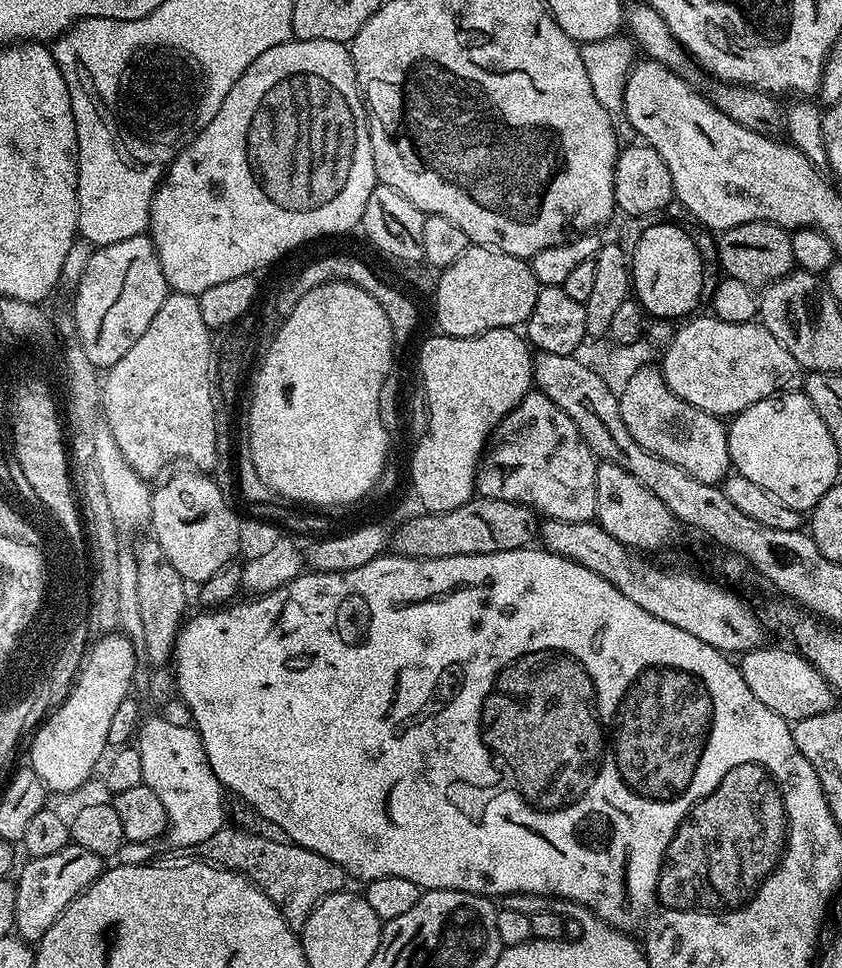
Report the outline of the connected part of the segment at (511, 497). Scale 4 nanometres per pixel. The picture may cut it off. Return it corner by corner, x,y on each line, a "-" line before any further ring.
529,391
510,414
501,418
490,440
490,451
483,457
478,473
480,496
525,504
549,520
595,521
597,457
586,446
570,414
558,410
544,392

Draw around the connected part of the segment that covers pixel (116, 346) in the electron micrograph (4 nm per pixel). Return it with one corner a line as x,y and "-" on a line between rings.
148,234
99,245
74,292
76,301
70,304
70,311
77,326
77,337
90,362
99,370
111,368
142,334
146,334
150,322
154,322
154,314
162,310
162,302
170,295
156,248

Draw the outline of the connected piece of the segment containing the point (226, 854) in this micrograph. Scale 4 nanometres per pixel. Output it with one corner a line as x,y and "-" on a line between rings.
225,826
218,834
206,838
194,850
201,861
216,865
217,868
229,868
232,872
240,872
250,882
258,885
278,906
278,910
286,918
290,927
303,929
306,918
332,892
341,891
345,887
346,874
342,866
332,864
322,854
294,844
287,839
271,840
268,836
259,836
256,832
247,832
244,828

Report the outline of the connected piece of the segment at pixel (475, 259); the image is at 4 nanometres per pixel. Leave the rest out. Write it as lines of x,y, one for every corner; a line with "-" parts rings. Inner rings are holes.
469,246
450,267
439,273
440,281
436,284
436,324
445,336
477,336
495,328
511,328
523,325
530,310
534,310
538,285
532,265
527,259
498,252
494,248

